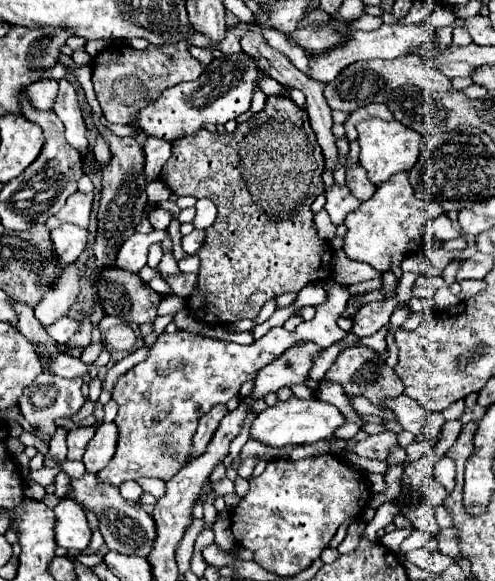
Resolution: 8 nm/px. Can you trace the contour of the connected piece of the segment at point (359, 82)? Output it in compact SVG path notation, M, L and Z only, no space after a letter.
M404 54L392 60L368 60L368 62L354 62L344 68L332 82L326 84L324 94L326 102L332 110L342 110L346 114L372 104L372 102L386 102L390 92L398 86L418 86L428 90L452 90L450 78L440 74L436 68L426 64L420 56Z

